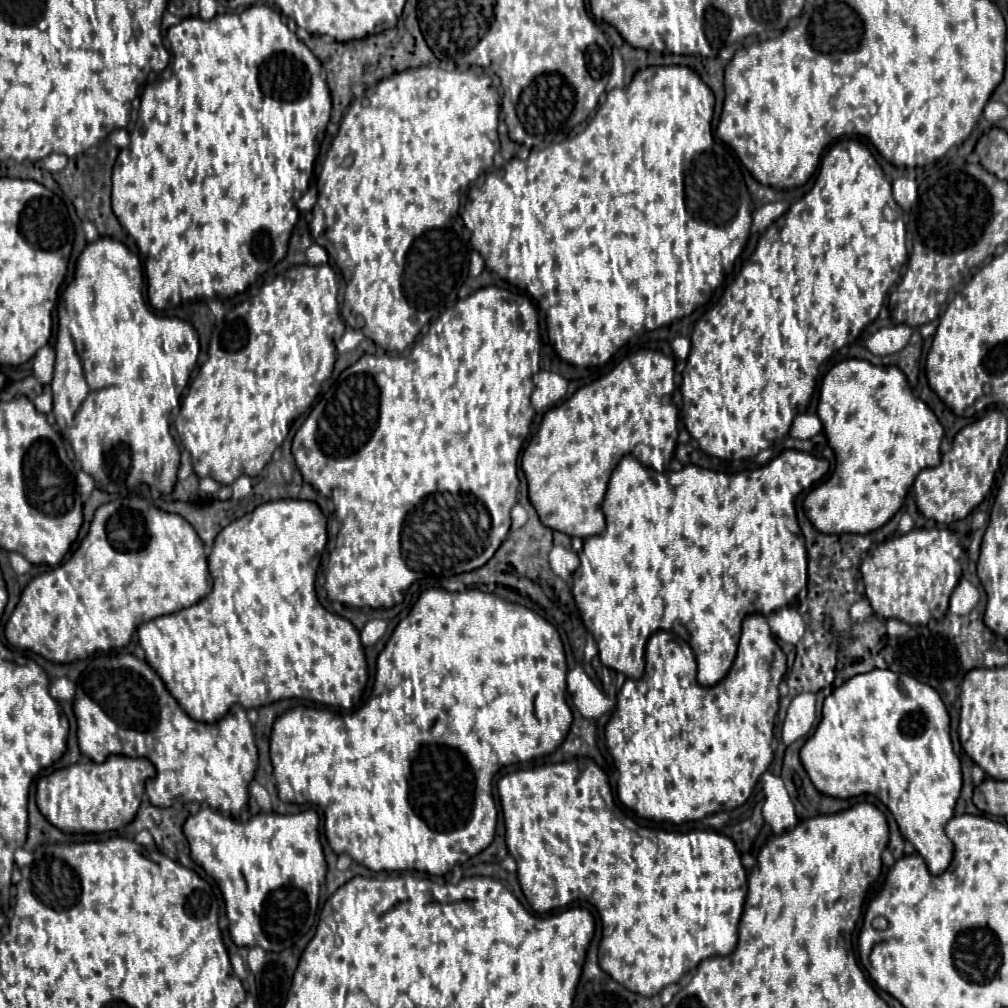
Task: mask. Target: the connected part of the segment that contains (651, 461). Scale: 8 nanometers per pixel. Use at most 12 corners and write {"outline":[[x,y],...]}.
{"outline":[[659,350],[545,412],[521,466],[547,528],[605,530],[613,468],[677,444]]}

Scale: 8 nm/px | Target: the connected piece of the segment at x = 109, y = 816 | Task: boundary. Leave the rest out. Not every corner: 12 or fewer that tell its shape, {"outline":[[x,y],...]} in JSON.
{"outline":[[111,754],[37,780],[37,806],[67,832],[131,822],[147,758]]}

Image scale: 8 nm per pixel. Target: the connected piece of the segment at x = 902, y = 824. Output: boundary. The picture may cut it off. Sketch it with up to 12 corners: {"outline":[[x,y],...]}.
{"outline":[[879,670],[801,748],[823,794],[877,796],[931,874],[963,785],[941,696]]}

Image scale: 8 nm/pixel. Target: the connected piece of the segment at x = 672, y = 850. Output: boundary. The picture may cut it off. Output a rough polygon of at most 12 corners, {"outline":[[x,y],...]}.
{"outline":[[591,758],[497,780],[539,914],[657,996],[735,950],[729,836],[637,824]]}

